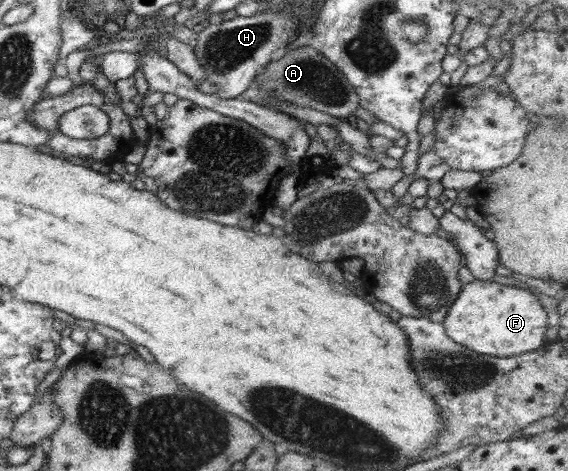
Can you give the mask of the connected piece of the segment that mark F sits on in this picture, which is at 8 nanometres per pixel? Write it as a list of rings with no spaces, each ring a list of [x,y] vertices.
[[[493,281],[465,284],[450,306],[442,325],[449,338],[482,355],[507,358],[547,345],[547,312],[531,291],[503,286]]]

